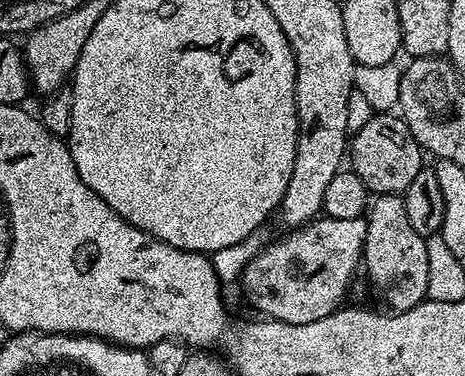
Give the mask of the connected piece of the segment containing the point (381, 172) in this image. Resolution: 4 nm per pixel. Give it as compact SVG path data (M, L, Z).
M372 114L369 122L365 122L365 126L361 126L361 130L353 133L349 140L350 171L359 175L361 182L365 182L367 191L371 194L393 196L406 192L409 182L413 182L413 178L417 178L419 171L425 166L423 159L425 159L423 149L419 147L409 130L409 126L399 114Z

